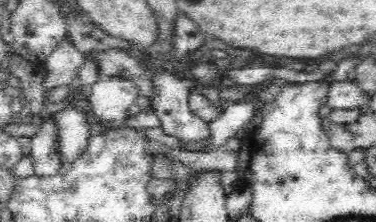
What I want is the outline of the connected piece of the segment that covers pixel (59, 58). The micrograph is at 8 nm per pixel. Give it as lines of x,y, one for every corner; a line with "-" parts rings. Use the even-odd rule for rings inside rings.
65,38
47,57
45,68
47,74
42,82
43,92
51,92
57,86
69,84
78,75
81,68
81,53
73,47
68,38

